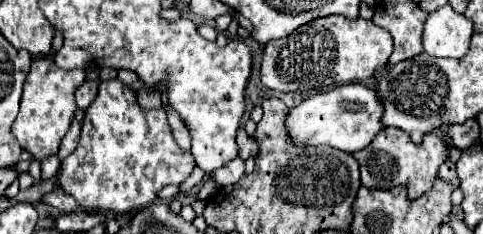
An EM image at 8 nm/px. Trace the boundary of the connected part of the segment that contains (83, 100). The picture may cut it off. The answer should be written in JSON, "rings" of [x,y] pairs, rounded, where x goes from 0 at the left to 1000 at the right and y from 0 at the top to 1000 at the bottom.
{"rings":[[[176,346],[168,372],[159,372],[155,389],[155,423],[159,423],[159,457],[172,466],[172,457],[184,457],[184,440],[197,423],[201,406],[201,372],[205,372],[205,346]]]}

